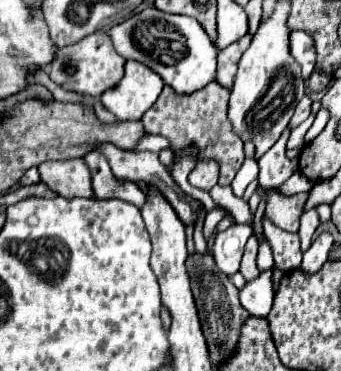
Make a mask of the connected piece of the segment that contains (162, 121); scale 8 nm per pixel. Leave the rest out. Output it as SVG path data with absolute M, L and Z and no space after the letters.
M216 81L208 87L196 91L194 95L176 95L166 85L158 101L142 115L144 129L154 135L164 135L172 143L172 151L180 151L188 145L198 147L198 161L214 159L220 163L220 185L230 185L236 171L244 161L244 149L238 135L232 135L232 125L226 117L228 113L228 89Z

